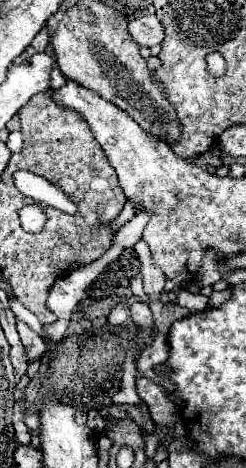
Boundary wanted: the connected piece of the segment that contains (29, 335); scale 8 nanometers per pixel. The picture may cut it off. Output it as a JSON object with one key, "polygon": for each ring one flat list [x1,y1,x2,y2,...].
{"polygon":[[17,319,17,331,19,331,19,337,21,337,21,343,25,345,27,349,27,361,39,357,43,351,45,351,45,343,43,339,39,337,39,333,35,333,27,323,23,323,21,319]]}

